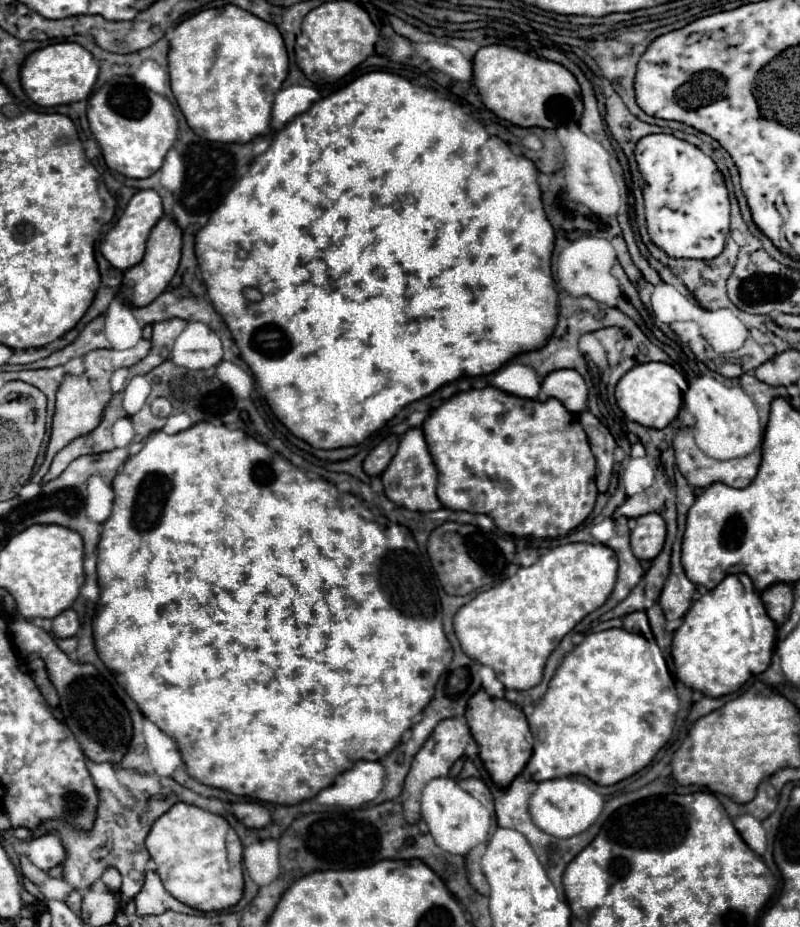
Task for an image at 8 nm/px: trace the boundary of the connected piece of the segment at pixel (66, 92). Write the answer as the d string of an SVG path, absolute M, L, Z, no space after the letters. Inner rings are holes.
M63 41L33 51L27 57L21 69L21 85L29 95L29 99L35 101L37 105L57 107L57 105L69 105L87 99L97 81L97 73L99 73L99 65L85 47L81 47L79 43Z

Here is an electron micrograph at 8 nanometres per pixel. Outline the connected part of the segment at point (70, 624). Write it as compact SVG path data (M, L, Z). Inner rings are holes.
M67 609L53 619L55 637L73 637L77 631L79 631L79 617L73 609Z

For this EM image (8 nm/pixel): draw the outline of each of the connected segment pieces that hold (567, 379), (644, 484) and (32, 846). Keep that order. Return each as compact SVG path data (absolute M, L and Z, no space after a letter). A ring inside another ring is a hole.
M559 369L543 379L537 399L557 399L565 403L569 413L577 415L587 409L587 385L577 371Z
M645 457L631 459L625 473L623 473L623 485L625 485L627 495L635 495L637 491L645 491L647 487L651 487L653 479L655 479L653 469Z
M47 833L29 843L27 855L33 865L37 865L43 871L49 871L51 867L57 867L65 861L65 847L59 835Z

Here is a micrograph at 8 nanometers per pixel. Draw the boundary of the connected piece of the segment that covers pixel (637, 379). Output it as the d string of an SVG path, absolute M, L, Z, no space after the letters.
M643 363L635 365L631 371L627 371L621 381L615 387L615 399L619 409L625 413L629 421L635 421L643 427L653 429L665 429L679 413L681 409L681 389L677 385L677 379L681 375L667 363Z

